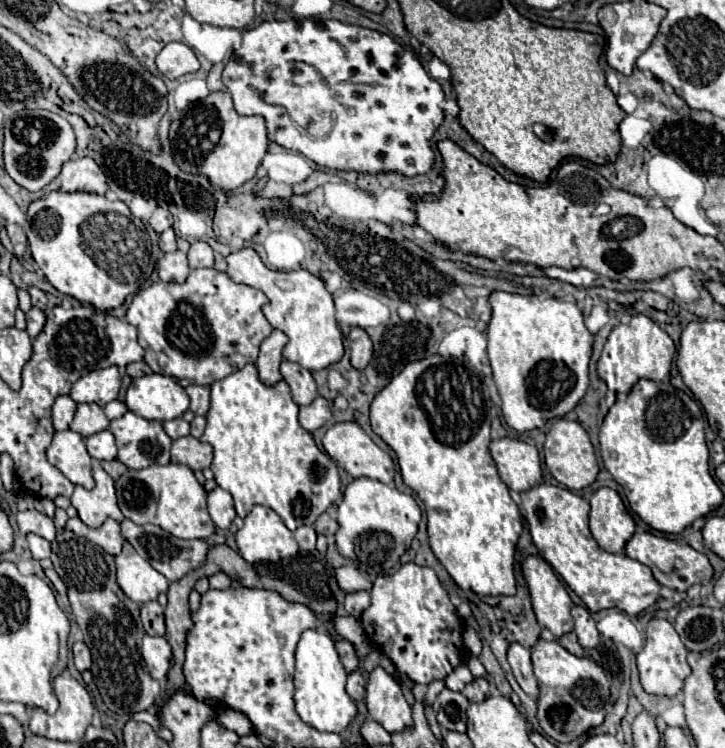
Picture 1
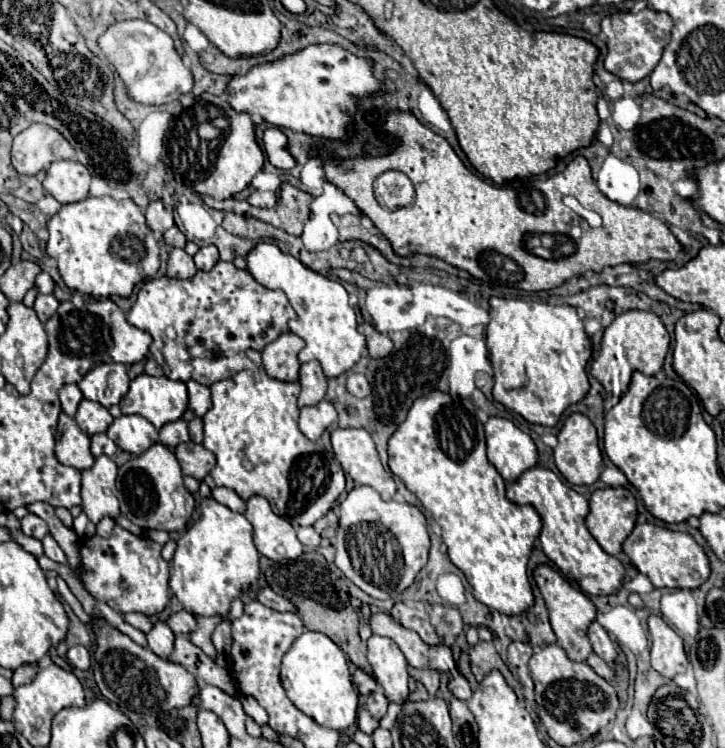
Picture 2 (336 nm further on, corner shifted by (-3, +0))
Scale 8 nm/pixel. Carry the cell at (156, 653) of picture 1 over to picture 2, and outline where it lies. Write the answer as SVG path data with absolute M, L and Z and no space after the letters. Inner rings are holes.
M164 620L154 622L152 630L146 634L148 638L148 648L160 656L160 658L168 658L174 650L174 632L170 630L170 626Z

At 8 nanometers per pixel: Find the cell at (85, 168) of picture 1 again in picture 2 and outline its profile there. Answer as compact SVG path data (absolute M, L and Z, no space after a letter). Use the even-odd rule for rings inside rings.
M74 160L52 162L46 170L46 178L42 186L46 194L56 198L60 204L80 202L88 198L90 172L86 170L86 166Z

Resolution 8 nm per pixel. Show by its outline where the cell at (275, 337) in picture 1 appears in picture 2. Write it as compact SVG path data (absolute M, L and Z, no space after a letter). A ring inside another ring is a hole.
M292 332L282 334L262 350L262 366L270 378L282 382L298 382L300 360L298 352L304 348L304 340Z

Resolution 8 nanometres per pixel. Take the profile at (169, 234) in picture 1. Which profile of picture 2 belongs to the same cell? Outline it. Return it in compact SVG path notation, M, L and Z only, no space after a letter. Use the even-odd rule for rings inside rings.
M178 226L168 228L168 230L164 232L164 240L166 240L168 246L174 246L174 248L184 248L184 244L186 244L186 236L180 232Z

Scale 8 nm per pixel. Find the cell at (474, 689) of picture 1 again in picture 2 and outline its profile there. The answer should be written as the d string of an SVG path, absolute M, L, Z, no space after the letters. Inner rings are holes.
M454 674L454 676L448 680L448 688L450 688L450 692L452 692L458 700L468 700L468 698L472 696L470 684L468 684L468 680L466 680L462 674Z

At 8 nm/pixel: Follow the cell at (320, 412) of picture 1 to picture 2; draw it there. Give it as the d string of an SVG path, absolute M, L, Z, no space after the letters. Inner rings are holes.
M322 400L320 404L314 404L314 406L306 406L306 408L300 408L300 420L298 420L298 426L302 430L302 434L306 438L310 438L312 442L316 442L322 432L332 424L336 422L338 414L336 414L336 408L332 402L328 400Z

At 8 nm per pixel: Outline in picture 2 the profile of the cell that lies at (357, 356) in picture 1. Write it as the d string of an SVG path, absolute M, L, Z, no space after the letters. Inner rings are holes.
M362 324L360 332L366 336L372 358L384 358L392 352L392 340L386 334L380 334L372 324Z

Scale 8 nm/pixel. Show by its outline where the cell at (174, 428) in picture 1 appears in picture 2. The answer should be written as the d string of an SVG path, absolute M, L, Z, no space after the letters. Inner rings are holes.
M176 420L170 424L164 424L164 428L160 428L160 442L168 448L176 448L180 442L188 442L188 424L186 420Z

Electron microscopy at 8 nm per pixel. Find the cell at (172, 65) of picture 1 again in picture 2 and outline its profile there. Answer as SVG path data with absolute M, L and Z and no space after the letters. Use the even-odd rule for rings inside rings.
M126 20L108 26L98 38L98 46L120 76L128 98L134 102L162 106L192 90L192 74L182 64L182 58L174 48L174 40L164 30L146 20Z

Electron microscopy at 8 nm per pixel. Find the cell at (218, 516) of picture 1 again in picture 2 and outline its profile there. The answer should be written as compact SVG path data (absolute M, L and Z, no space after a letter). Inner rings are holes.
M214 498L200 502L202 516L178 540L172 558L170 592L192 616L220 616L228 620L230 602L240 598L260 578L258 550L252 538L252 524L244 514L232 512Z

